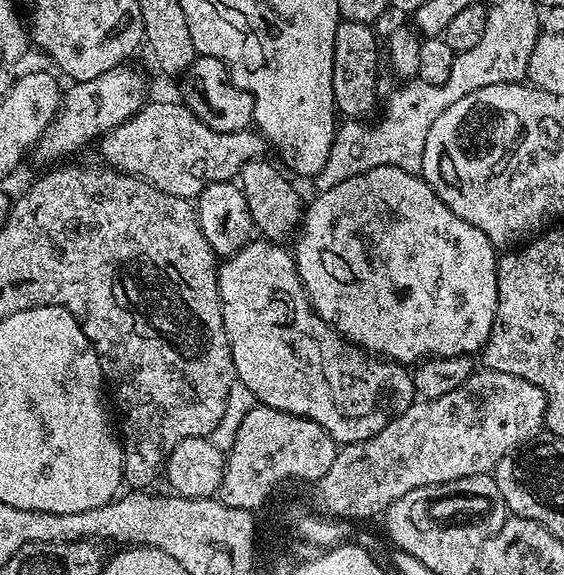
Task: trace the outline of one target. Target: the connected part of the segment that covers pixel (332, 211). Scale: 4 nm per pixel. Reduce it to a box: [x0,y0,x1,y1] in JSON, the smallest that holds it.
[291,167,498,365]

